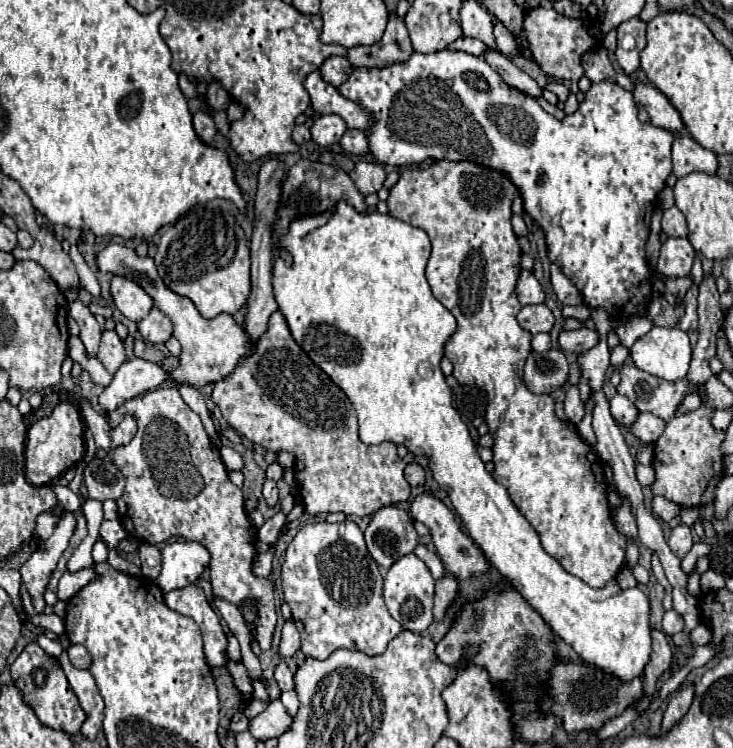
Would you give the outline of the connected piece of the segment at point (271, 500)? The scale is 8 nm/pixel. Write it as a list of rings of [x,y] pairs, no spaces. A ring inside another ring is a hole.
[[[265,480],[263,482],[263,498],[267,500],[269,506],[277,504],[277,486],[275,486],[273,480]]]

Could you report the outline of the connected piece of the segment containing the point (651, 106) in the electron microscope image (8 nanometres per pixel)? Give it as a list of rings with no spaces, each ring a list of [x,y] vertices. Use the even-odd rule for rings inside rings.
[[[635,84],[633,98],[639,106],[639,120],[651,122],[653,126],[677,132],[683,128],[679,112],[671,106],[667,96],[651,84]]]

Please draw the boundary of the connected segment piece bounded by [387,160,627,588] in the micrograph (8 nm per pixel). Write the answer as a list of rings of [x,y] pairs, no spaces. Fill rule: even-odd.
[[[435,160],[427,168],[403,170],[397,184],[389,190],[387,206],[389,216],[425,230],[431,238],[433,252],[427,264],[427,282],[433,296],[457,318],[457,332],[445,344],[445,356],[451,360],[453,376],[459,384],[479,386],[489,394],[485,422],[495,438],[493,478],[507,488],[513,504],[537,530],[545,552],[589,586],[603,588],[623,566],[627,540],[613,526],[607,484],[595,450],[583,442],[571,422],[561,422],[555,416],[551,396],[535,396],[523,382],[523,362],[531,352],[533,334],[517,322],[517,314],[523,306],[515,294],[521,272],[521,246],[511,226],[511,204],[515,198],[519,198],[517,186],[507,174],[499,174],[499,170],[475,162]]]

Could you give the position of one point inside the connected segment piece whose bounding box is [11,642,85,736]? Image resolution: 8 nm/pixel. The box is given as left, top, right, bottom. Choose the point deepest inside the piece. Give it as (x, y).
(44, 687)

